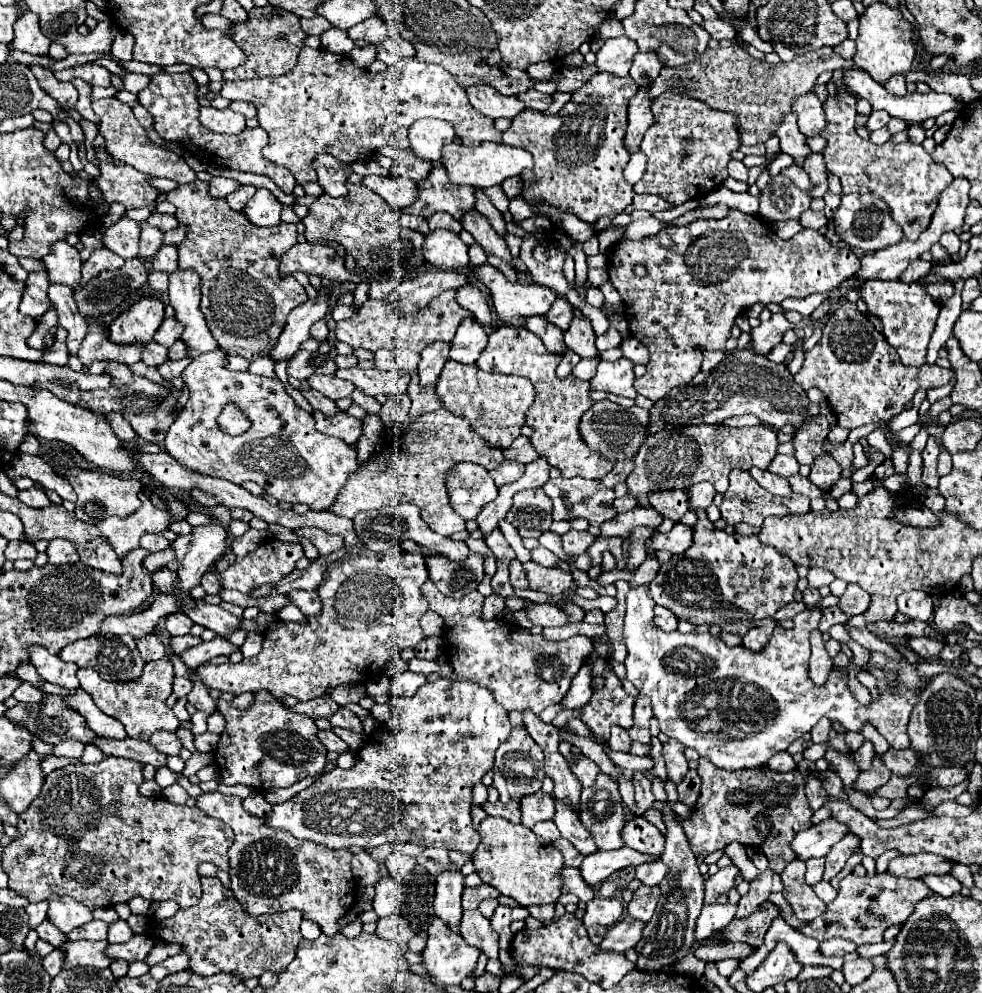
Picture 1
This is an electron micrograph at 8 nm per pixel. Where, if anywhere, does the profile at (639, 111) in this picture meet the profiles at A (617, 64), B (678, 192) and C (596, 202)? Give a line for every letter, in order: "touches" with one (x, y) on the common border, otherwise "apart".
A: apart
B: touches (650, 126)
C: touches (626, 120)

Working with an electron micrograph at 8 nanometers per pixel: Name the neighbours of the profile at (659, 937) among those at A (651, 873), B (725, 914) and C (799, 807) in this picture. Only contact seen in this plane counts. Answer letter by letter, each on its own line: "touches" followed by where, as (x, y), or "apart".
A: touches (667, 870)
B: touches (695, 923)
C: touches (687, 839)

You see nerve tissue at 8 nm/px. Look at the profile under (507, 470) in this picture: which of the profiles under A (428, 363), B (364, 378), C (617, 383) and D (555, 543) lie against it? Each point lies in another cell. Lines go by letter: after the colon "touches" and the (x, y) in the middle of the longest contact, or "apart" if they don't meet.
A: apart
B: apart
C: apart
D: apart

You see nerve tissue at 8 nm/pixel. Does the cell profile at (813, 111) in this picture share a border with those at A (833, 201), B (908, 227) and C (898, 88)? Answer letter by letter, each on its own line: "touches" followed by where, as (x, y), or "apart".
A: apart
B: touches (825, 117)
C: apart

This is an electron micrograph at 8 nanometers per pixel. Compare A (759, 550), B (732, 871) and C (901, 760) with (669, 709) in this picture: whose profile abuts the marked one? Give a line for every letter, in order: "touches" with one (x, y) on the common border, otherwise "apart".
A: touches (650, 596)
B: apart
C: touches (899, 750)

